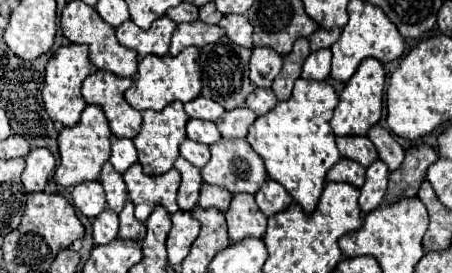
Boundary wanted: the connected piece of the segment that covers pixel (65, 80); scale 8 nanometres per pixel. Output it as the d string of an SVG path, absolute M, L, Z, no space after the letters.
M69 43L53 51L53 55L47 61L45 69L45 83L43 83L43 101L49 117L53 121L59 121L67 127L75 125L79 121L81 111L85 109L85 99L81 95L81 83L91 73L91 61L89 61L89 47L79 43Z

